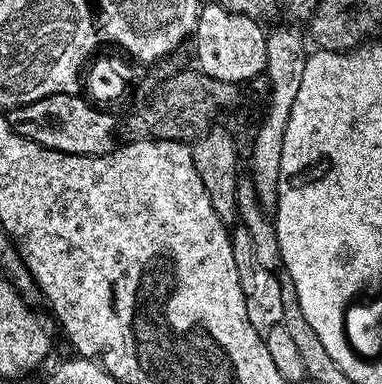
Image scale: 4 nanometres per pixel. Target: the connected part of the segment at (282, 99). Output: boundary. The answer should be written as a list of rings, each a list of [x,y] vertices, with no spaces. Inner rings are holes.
[[[279,26],[268,33],[265,79],[271,85],[271,95],[267,98],[267,115],[258,119],[259,131],[249,155],[249,177],[255,185],[260,206],[267,212],[274,211],[279,199],[281,144],[285,140],[285,124],[289,124],[289,112],[293,112],[293,100],[297,100],[297,91],[301,88],[301,75],[305,73],[308,53],[308,47],[303,47],[303,38],[297,31]]]

